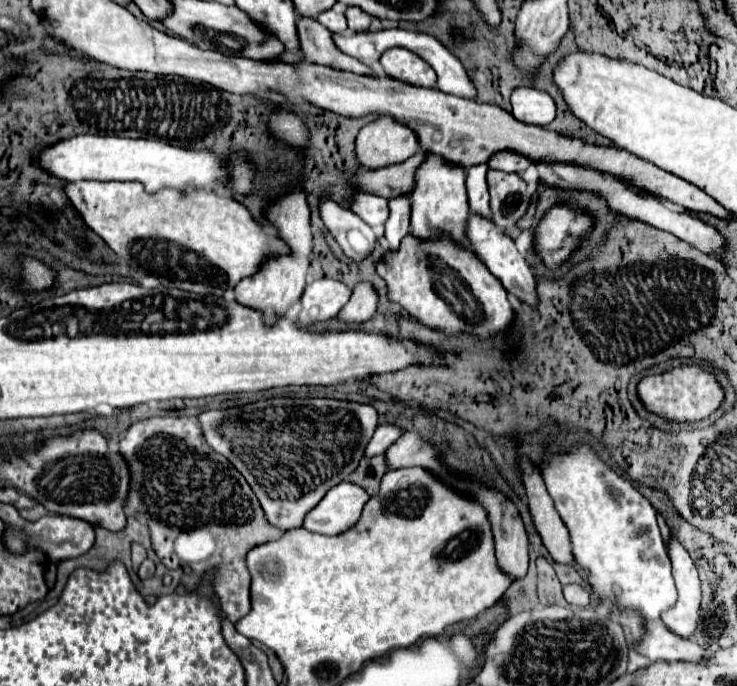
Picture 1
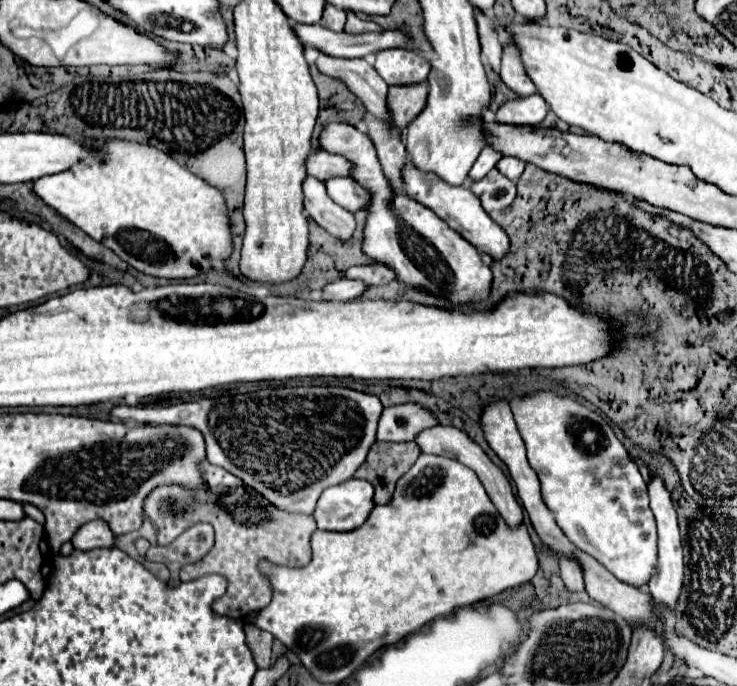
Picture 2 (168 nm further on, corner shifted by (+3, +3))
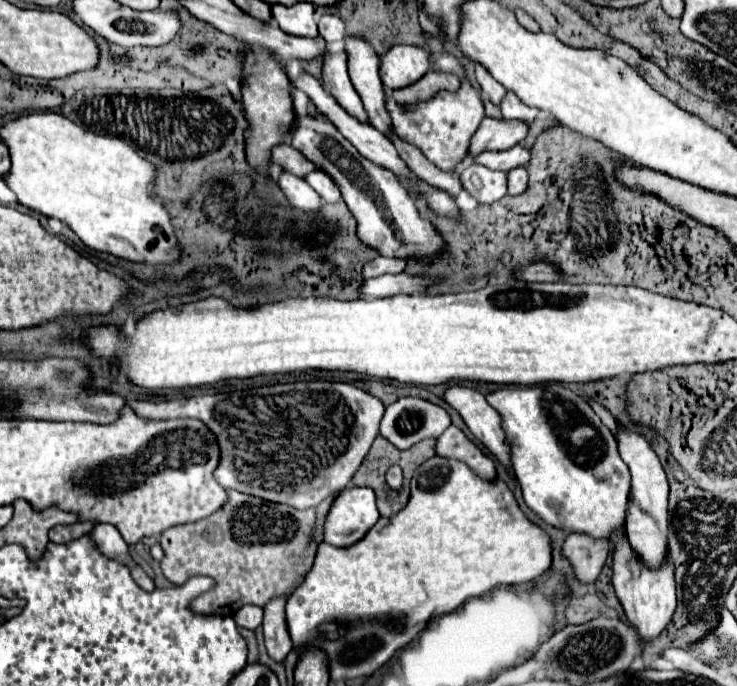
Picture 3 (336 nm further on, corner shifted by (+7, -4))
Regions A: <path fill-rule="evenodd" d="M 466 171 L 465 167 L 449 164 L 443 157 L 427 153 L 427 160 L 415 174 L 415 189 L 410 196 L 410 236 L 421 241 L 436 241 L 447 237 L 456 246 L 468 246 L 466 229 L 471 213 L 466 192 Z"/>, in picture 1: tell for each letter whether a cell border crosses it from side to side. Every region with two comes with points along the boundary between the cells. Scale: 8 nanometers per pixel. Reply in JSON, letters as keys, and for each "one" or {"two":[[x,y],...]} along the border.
{"A":"one"}

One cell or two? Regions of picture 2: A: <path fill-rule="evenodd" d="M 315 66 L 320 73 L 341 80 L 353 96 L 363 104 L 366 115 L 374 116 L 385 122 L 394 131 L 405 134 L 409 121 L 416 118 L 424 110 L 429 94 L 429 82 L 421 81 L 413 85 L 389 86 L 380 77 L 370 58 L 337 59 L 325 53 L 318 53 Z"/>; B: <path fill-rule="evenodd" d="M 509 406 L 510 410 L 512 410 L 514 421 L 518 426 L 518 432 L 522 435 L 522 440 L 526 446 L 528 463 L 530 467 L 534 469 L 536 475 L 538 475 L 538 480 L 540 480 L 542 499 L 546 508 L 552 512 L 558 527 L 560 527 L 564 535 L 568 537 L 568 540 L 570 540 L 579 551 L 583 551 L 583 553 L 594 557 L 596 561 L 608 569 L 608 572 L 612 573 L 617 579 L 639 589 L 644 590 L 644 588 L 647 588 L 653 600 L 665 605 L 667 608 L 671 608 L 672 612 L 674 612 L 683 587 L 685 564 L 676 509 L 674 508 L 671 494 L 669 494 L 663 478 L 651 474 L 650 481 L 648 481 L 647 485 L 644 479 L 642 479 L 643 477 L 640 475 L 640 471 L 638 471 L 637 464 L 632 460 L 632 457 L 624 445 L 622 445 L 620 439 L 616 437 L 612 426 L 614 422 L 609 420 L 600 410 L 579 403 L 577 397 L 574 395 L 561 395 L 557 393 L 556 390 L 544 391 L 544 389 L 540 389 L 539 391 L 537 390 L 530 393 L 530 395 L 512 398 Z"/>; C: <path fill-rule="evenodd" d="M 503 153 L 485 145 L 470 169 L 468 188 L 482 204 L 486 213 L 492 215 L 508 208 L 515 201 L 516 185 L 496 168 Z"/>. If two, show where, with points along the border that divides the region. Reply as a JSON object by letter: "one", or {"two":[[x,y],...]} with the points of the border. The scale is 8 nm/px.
{"A":{"two":[[389,86],[386,101],[387,108],[390,111],[392,126]]},"B":{"two":[[647,485],[648,506],[656,525],[655,570],[647,582],[647,587]]},"C":{"two":[[495,168],[492,168],[477,180],[471,179],[468,181]]}}

